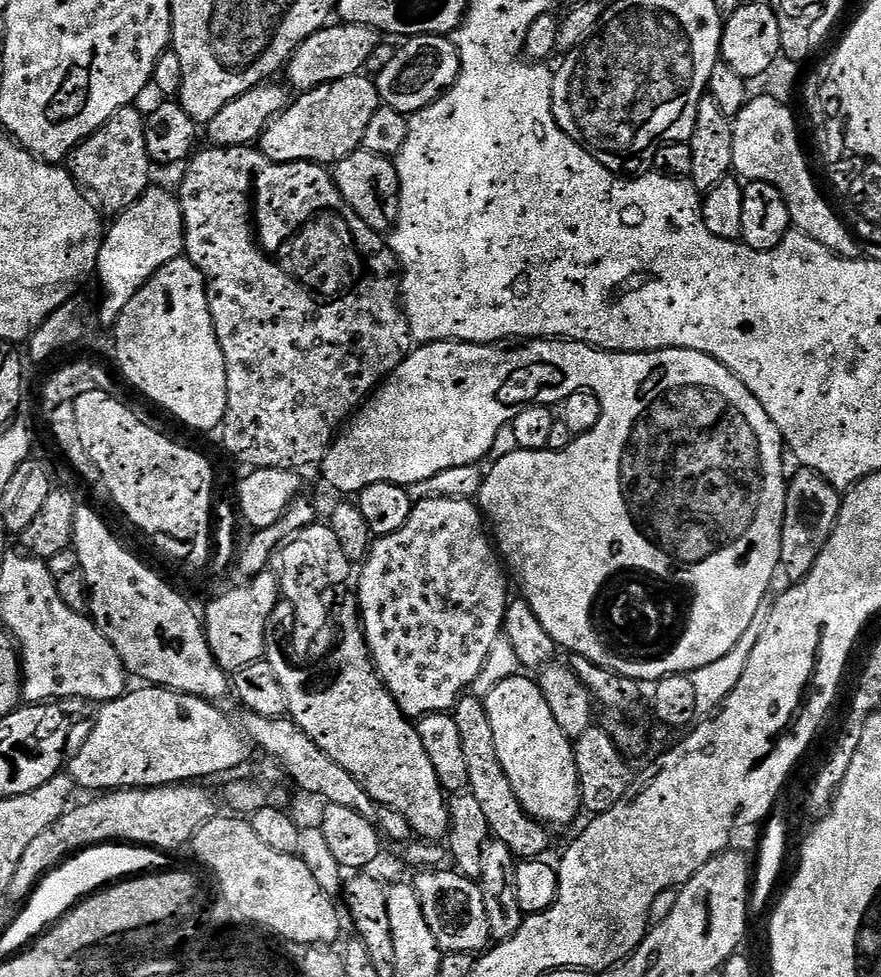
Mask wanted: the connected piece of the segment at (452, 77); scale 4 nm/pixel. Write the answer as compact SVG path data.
M414 36L397 47L386 70L375 73L376 89L387 107L405 114L421 112L451 88L460 73L460 52L448 36Z

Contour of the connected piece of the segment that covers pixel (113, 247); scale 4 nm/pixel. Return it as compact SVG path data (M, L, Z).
M149 187L132 205L107 225L104 244L98 254L95 279L100 279L104 297L100 300L100 320L108 326L115 325L122 310L130 306L130 298L170 262L181 259L184 251L184 219L179 199L164 188Z

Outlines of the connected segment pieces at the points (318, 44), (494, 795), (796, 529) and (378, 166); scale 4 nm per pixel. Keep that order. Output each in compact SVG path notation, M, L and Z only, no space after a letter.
M336 22L322 27L310 38L306 38L306 42L302 42L302 46L298 46L298 50L288 59L288 80L296 87L295 91L301 93L334 82L338 78L355 76L364 68L366 58L370 58L377 43L377 33L361 24Z
M465 694L461 696L451 715L454 722L458 722L458 734L462 737L462 751L466 757L467 791L478 802L486 822L490 822L492 836L501 840L520 860L543 857L544 851L552 844L552 836L548 833L551 831L539 820L528 815L522 802L518 802L514 786L510 786L510 778L506 778L506 770L502 770L502 762L498 762L494 730L490 726L483 699L476 694Z
M801 467L800 472L791 473L786 494L786 510L782 522L782 546L780 547L780 568L789 576L789 581L799 582L810 574L818 562L822 550L830 542L832 531L840 520L842 492L813 468Z
M361 147L354 154L342 158L331 169L332 181L338 186L342 198L370 226L381 234L391 233L400 213L400 179L395 163L382 154L370 154Z

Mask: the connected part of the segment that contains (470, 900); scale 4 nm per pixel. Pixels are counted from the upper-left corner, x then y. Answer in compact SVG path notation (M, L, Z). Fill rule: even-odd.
M420 870L415 873L414 887L418 902L422 902L422 915L426 918L426 926L430 926L441 953L483 953L489 947L492 935L490 922L486 922L486 902L482 902L480 885L455 870L444 871Z

